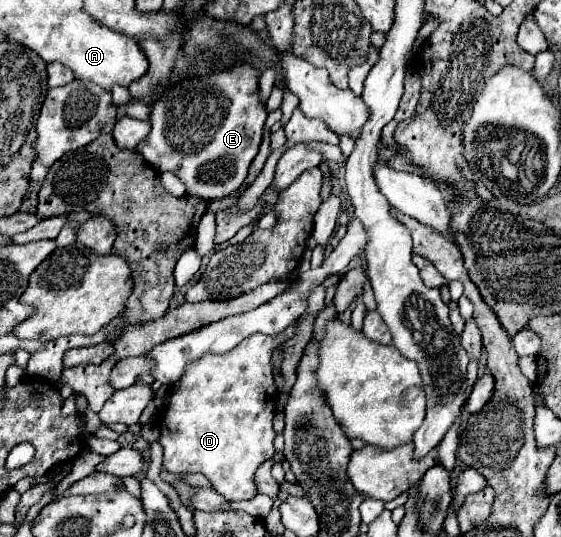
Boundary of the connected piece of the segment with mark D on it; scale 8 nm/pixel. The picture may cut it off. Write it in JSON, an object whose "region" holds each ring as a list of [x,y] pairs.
{"region":[[[290,328],[290,332],[286,332],[286,336],[280,336],[278,340],[270,340],[270,336],[262,336],[262,334],[254,334],[254,336],[248,336],[246,340],[242,340],[236,348],[232,348],[230,352],[224,352],[224,354],[204,354],[200,356],[198,360],[192,360],[188,366],[186,366],[186,372],[180,376],[180,380],[174,384],[172,388],[172,394],[170,394],[170,406],[164,410],[164,414],[160,416],[160,444],[164,448],[164,468],[168,472],[174,472],[174,474],[192,474],[192,472],[200,472],[204,474],[212,488],[224,496],[226,500],[252,500],[258,490],[256,490],[256,482],[254,482],[254,472],[258,470],[258,466],[266,460],[270,460],[274,456],[274,430],[272,430],[272,418],[274,418],[274,398],[276,398],[276,388],[274,388],[274,378],[272,378],[272,350],[276,346],[280,346],[284,340],[288,340],[290,336],[294,334],[294,328]]]}

